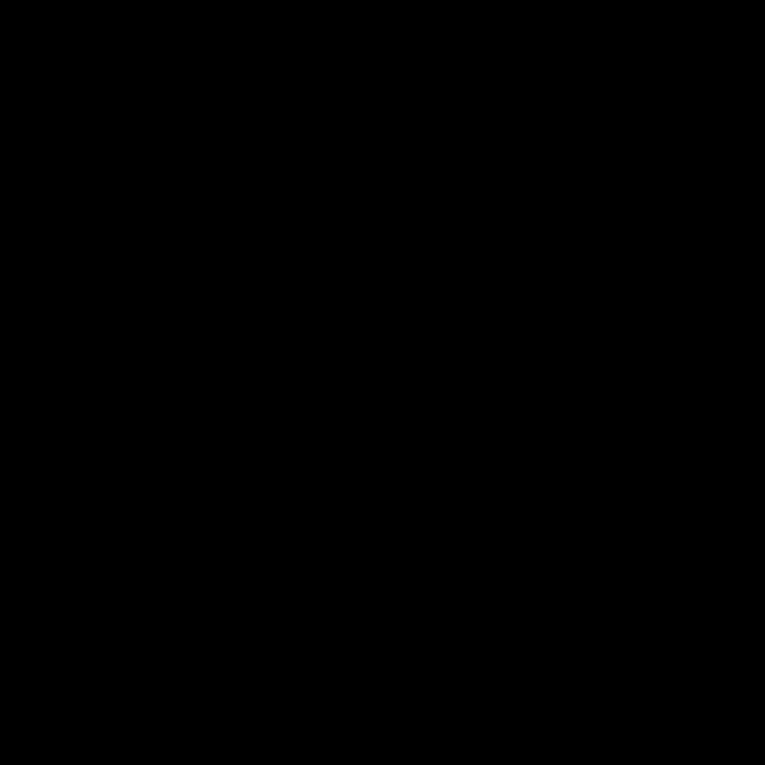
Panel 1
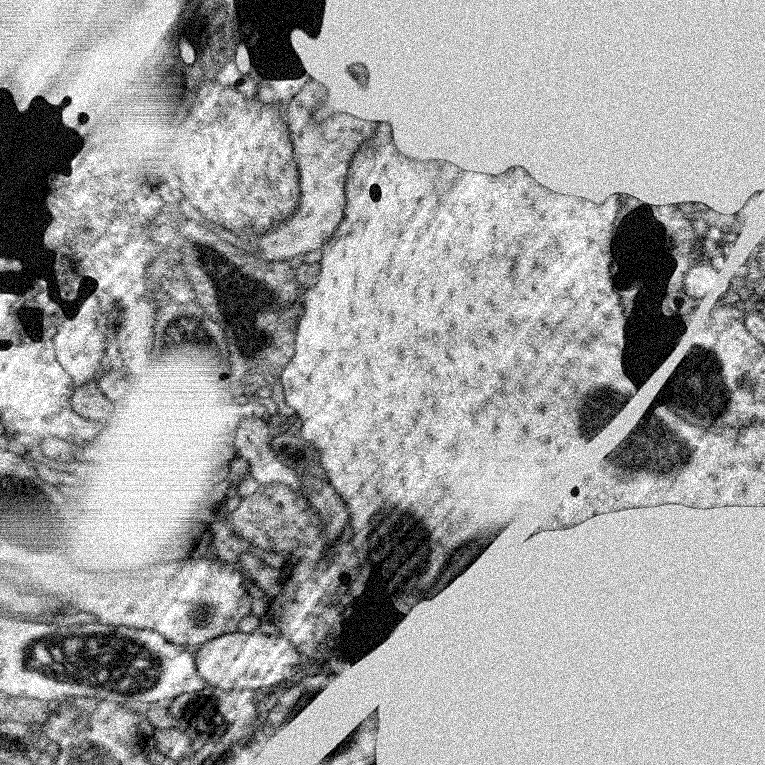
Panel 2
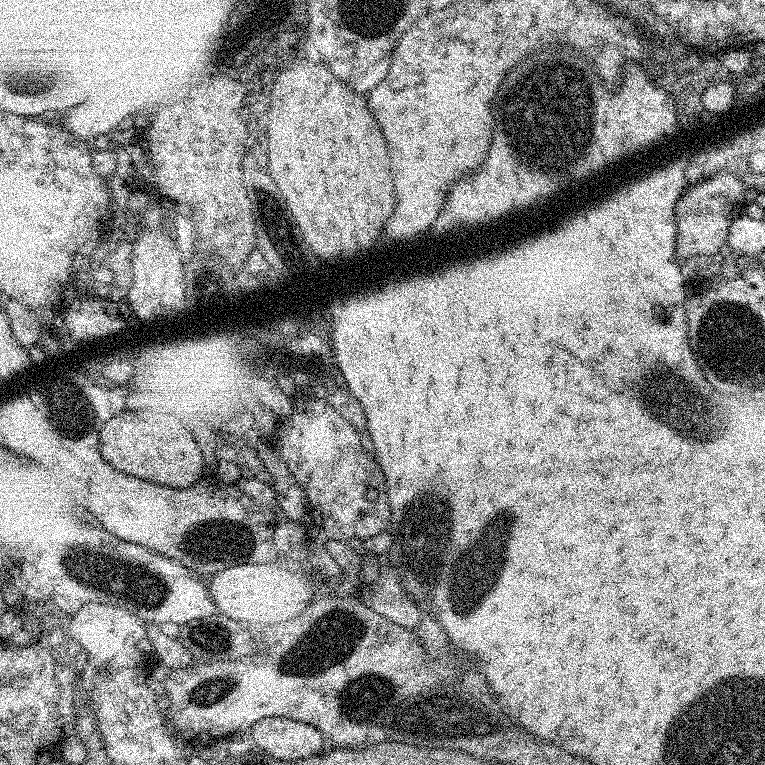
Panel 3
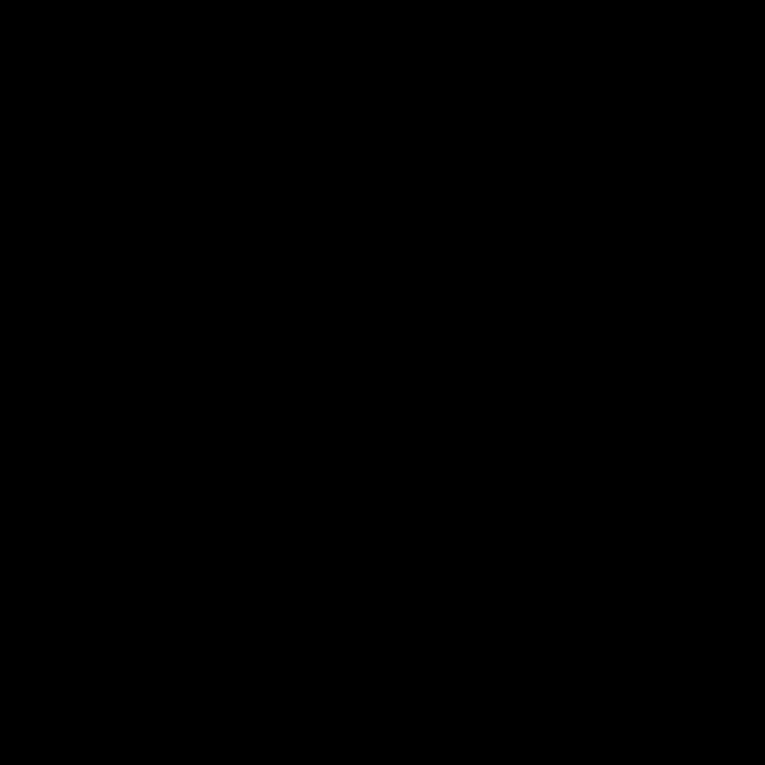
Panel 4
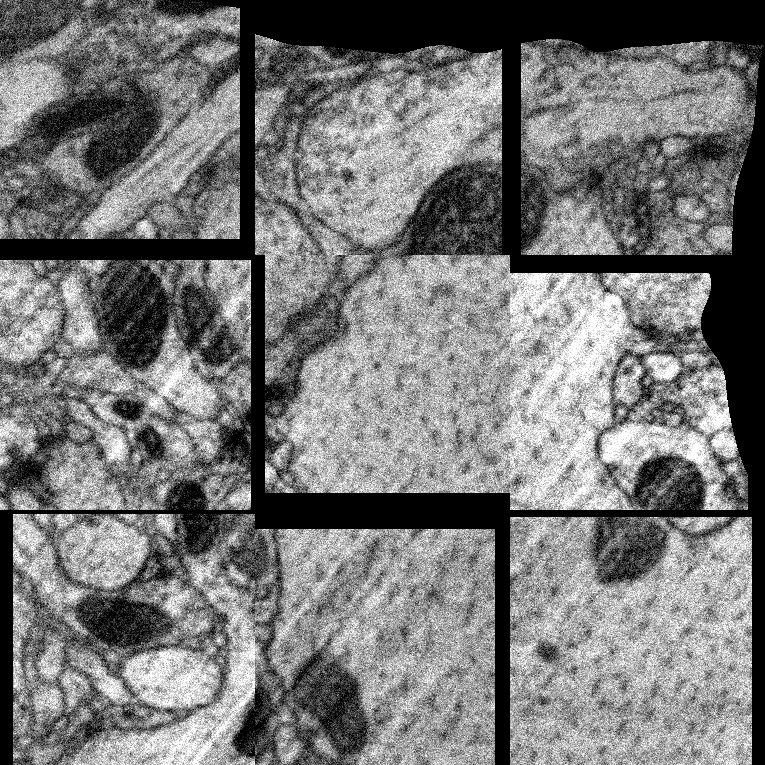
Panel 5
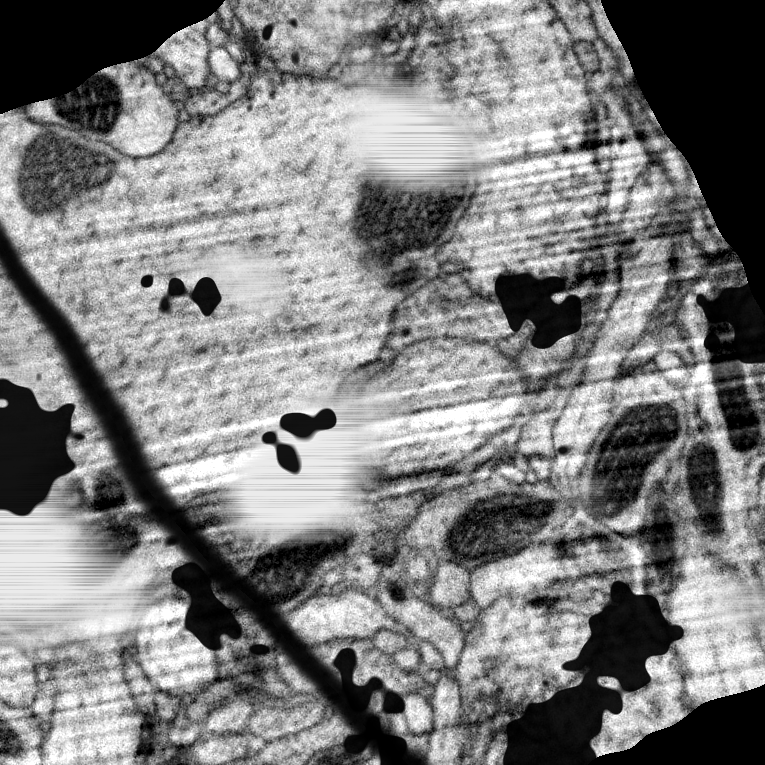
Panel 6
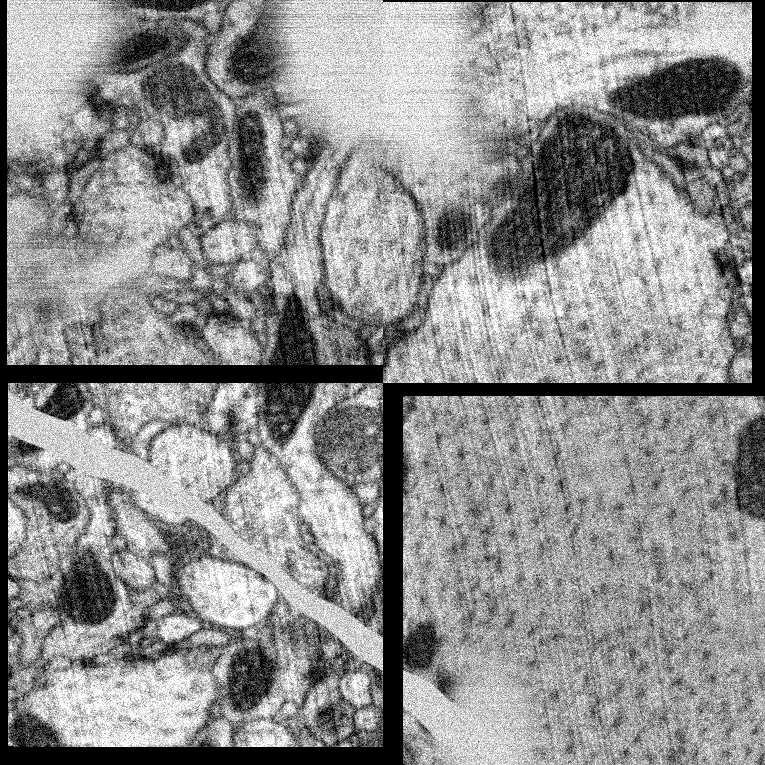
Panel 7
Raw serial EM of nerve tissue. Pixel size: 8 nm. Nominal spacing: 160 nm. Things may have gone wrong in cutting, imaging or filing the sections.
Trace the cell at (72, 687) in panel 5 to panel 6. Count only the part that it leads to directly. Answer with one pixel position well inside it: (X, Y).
(231, 715)

